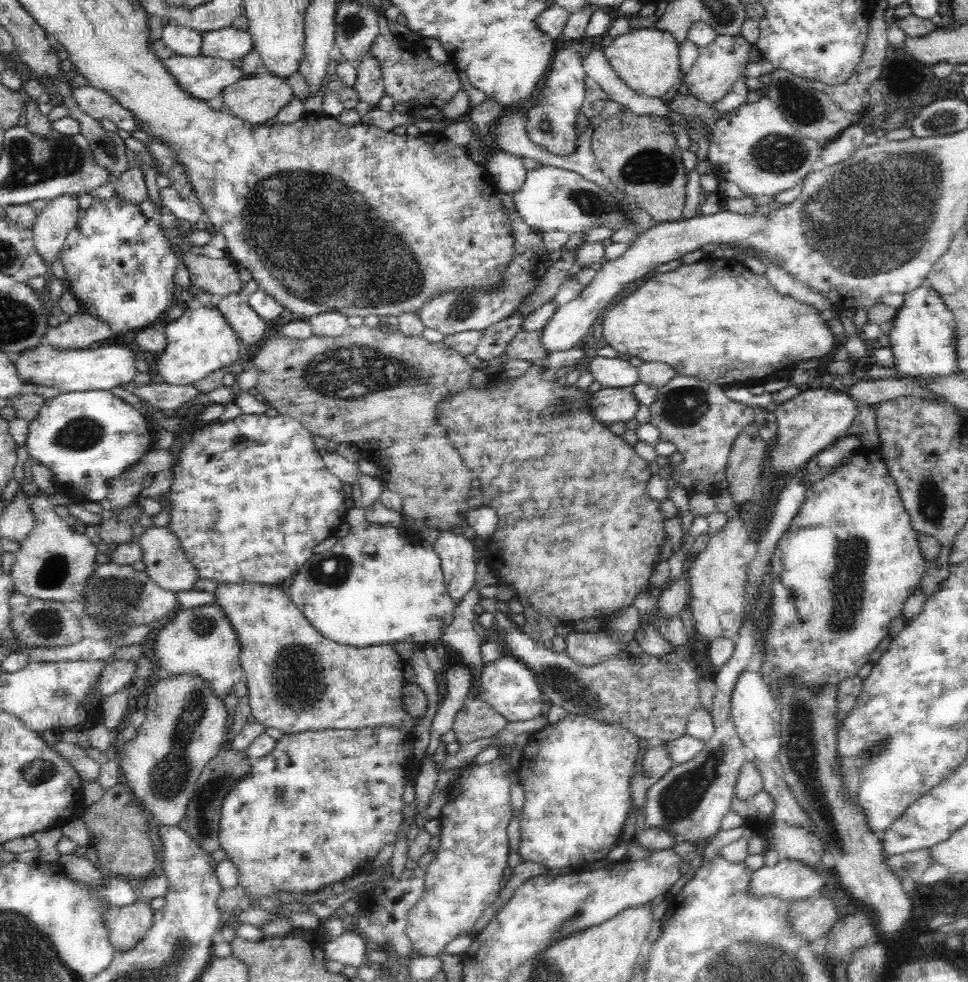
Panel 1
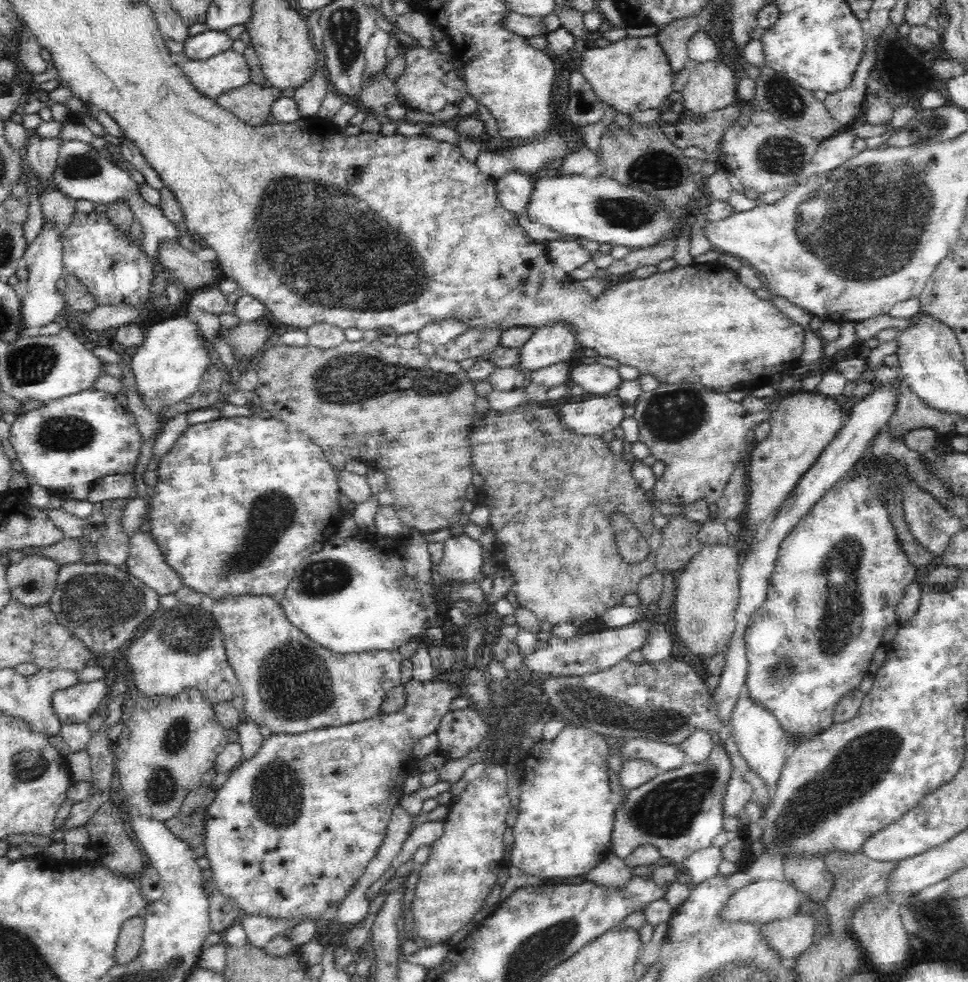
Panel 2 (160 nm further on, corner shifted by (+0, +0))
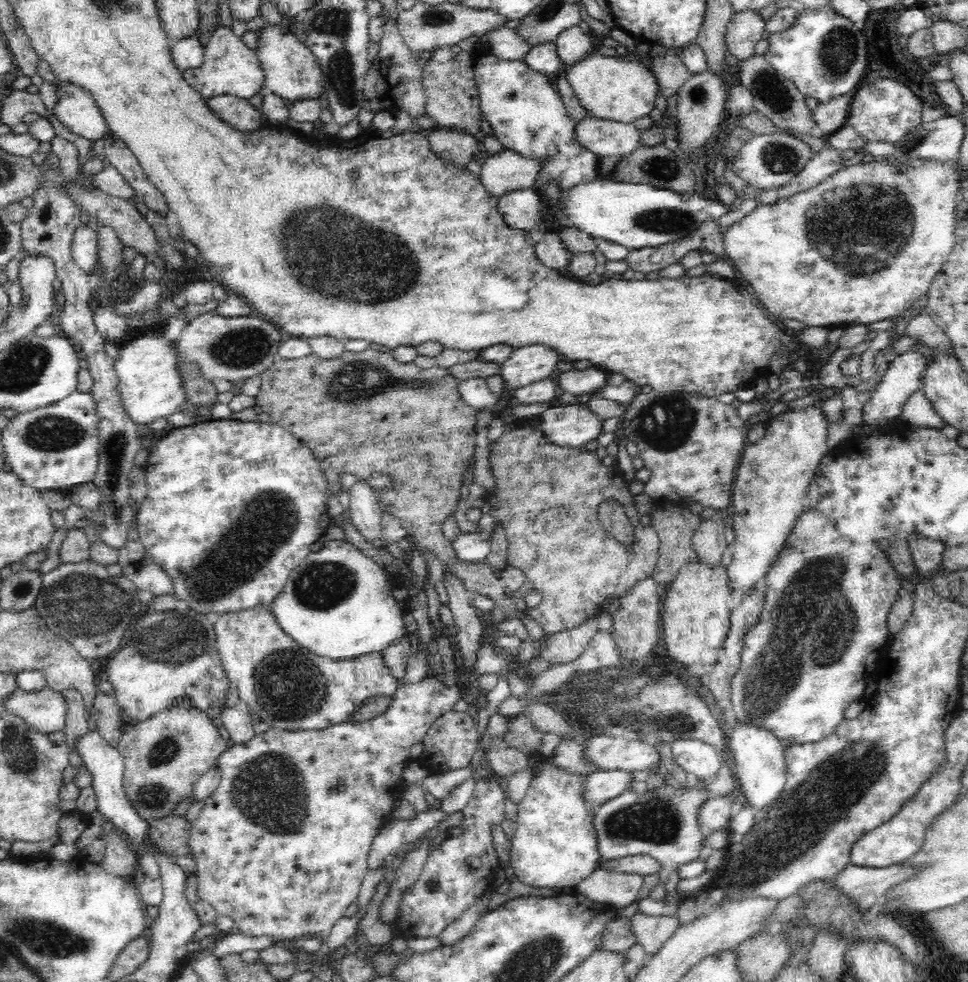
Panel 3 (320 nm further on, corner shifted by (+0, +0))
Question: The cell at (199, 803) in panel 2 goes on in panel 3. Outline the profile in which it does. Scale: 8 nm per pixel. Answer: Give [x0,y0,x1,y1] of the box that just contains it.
[149,814,191,855]

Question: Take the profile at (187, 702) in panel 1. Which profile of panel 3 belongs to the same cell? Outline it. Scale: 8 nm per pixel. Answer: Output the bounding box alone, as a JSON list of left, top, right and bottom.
[117,698,227,820]

